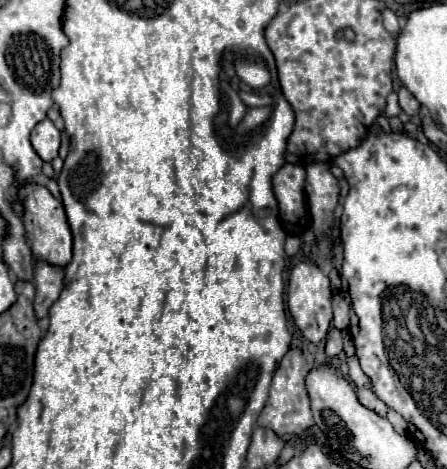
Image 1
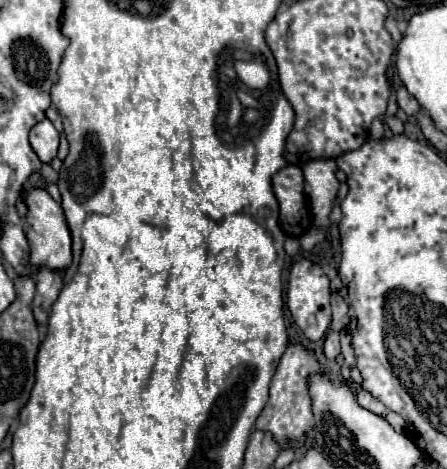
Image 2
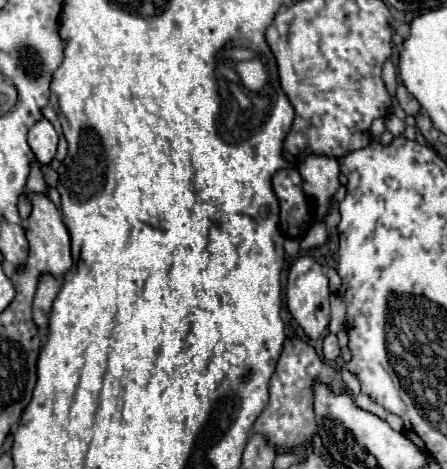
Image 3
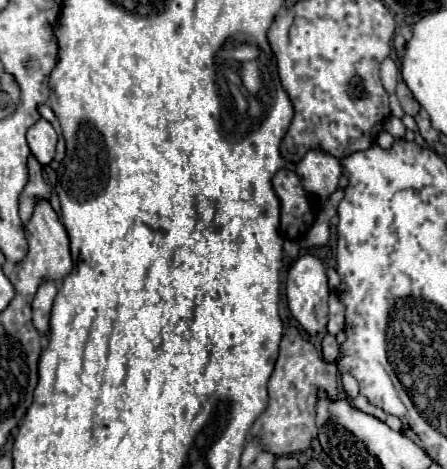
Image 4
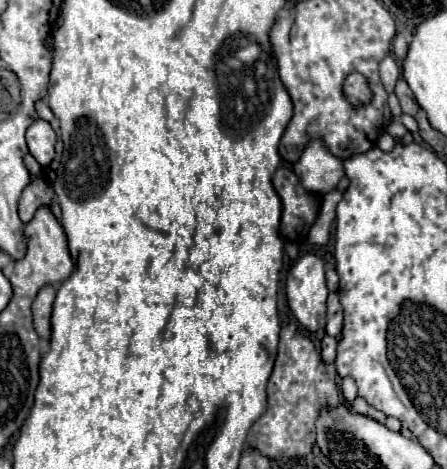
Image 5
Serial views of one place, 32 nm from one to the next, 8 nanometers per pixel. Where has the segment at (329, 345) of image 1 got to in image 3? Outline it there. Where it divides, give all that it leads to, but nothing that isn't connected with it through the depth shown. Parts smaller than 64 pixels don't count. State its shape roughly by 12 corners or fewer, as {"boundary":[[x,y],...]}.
{"boundary":[[328,332],[324,338],[324,358],[340,356],[338,336]]}

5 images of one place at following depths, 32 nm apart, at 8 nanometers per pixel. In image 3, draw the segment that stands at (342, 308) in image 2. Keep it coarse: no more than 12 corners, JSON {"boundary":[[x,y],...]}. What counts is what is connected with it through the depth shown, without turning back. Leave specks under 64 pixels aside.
{"boundary":[[338,294],[330,296],[330,330],[346,326],[346,304]]}

